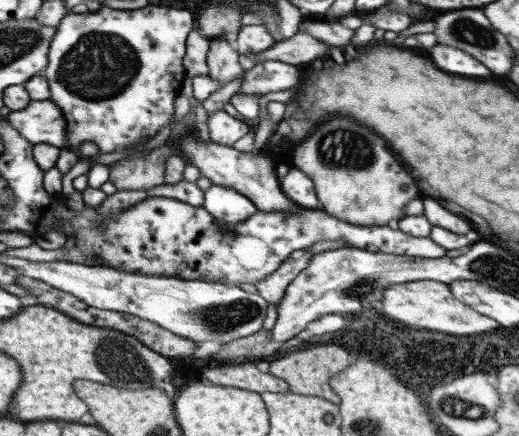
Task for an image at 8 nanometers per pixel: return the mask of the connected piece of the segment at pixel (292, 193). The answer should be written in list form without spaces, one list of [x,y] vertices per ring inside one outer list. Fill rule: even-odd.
[[[291,166],[285,176],[279,178],[282,193],[303,209],[320,209],[312,180],[299,169]]]

